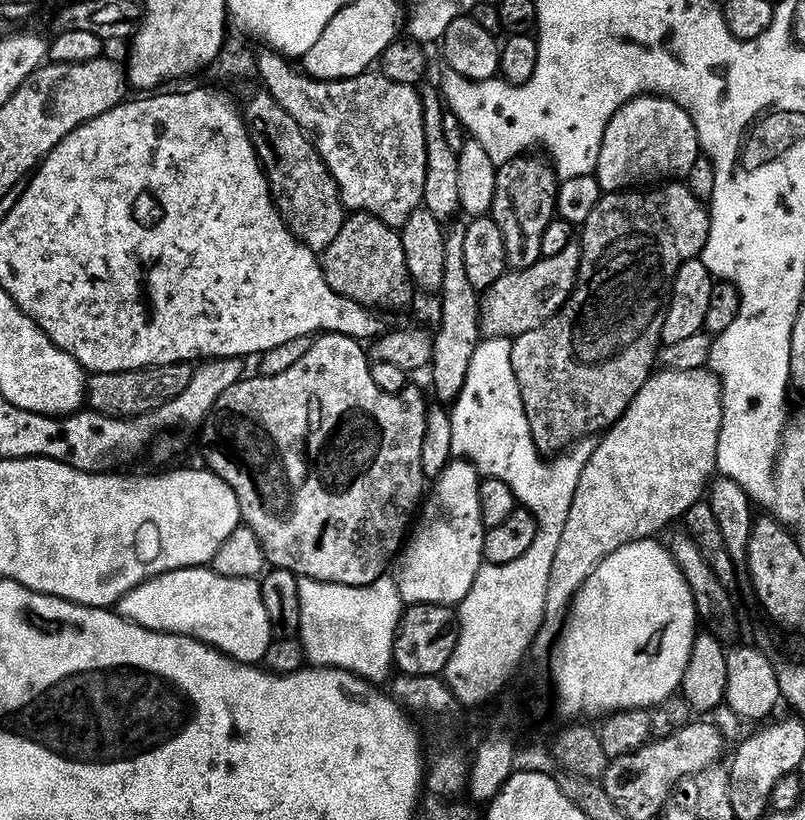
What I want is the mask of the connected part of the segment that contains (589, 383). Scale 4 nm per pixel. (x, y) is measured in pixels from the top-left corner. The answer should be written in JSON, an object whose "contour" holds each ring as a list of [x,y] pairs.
{"contour":[[[668,182],[645,192],[648,192],[645,196],[640,190],[601,195],[600,205],[582,225],[583,256],[579,283],[572,296],[545,326],[514,340],[514,374],[525,402],[532,436],[541,453],[568,448],[575,440],[584,440],[595,432],[607,432],[636,401],[642,386],[653,375],[656,362],[658,364],[664,317],[672,303],[672,283],[684,262],[697,259],[708,241],[712,229],[709,209],[687,183]]]}

